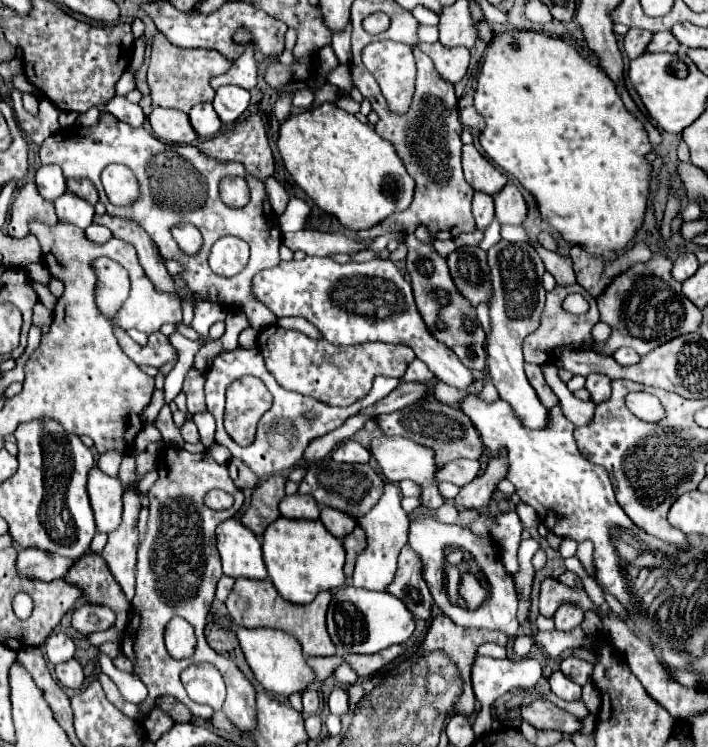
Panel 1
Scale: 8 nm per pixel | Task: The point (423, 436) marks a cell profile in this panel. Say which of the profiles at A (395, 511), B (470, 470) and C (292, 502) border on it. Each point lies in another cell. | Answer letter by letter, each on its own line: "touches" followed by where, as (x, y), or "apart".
A: apart
B: touches (457, 459)
C: apart

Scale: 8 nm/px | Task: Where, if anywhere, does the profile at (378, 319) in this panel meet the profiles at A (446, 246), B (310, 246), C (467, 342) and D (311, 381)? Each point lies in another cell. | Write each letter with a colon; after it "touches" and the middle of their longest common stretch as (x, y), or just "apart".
A: apart
B: touches (317, 256)
C: touches (433, 333)
D: touches (370, 341)

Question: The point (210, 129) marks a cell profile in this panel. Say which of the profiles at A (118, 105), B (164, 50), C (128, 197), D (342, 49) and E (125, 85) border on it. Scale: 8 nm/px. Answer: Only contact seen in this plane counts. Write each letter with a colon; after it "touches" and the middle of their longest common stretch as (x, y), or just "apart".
A: apart
B: touches (198, 104)
C: apart
D: apart
E: apart

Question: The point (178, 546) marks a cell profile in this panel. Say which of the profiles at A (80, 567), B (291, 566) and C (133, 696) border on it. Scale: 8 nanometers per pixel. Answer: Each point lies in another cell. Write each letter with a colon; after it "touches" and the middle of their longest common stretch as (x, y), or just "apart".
A: touches (129, 619)
B: apart
C: touches (145, 686)

